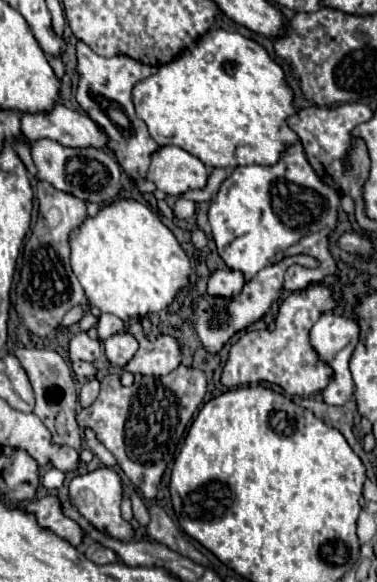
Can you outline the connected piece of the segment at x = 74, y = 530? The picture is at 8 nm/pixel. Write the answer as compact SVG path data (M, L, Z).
M47 495L43 499L23 503L21 509L25 509L31 515L35 515L35 519L39 521L41 529L47 529L47 531L55 533L57 537L65 539L73 547L81 545L81 541L83 541L83 529L73 519L63 515L61 501L57 497Z

